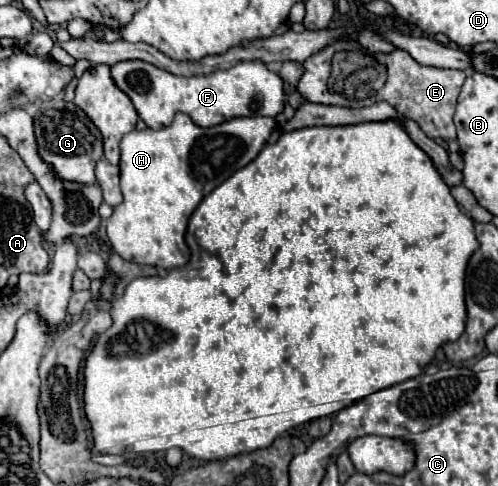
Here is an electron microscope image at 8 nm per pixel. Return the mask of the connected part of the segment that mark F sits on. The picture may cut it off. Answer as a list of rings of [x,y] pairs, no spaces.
[[[119,61],[111,65],[115,85],[131,99],[149,129],[167,127],[175,113],[187,113],[195,125],[213,127],[233,117],[277,117],[285,107],[283,79],[269,71],[263,61],[239,61],[231,69],[197,77],[177,77],[145,61]]]

